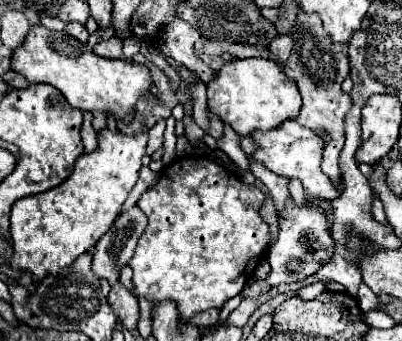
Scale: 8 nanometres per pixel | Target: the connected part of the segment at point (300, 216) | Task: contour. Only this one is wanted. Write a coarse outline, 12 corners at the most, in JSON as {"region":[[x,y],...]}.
{"region":[[325,205],[279,215],[271,273],[249,283],[255,299],[271,285],[303,281],[335,255]]}

